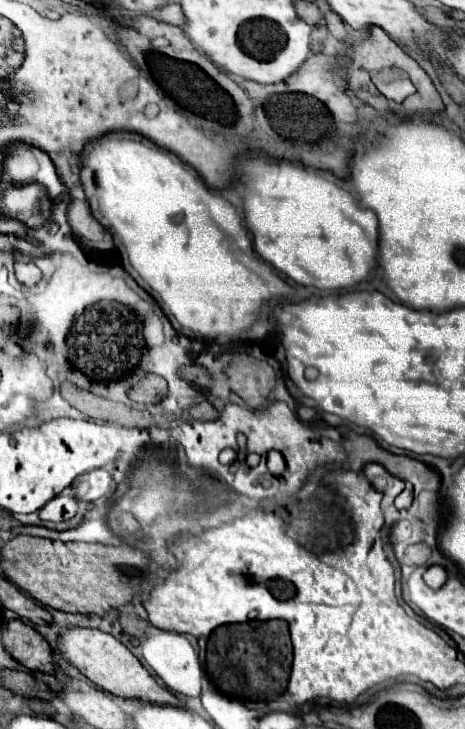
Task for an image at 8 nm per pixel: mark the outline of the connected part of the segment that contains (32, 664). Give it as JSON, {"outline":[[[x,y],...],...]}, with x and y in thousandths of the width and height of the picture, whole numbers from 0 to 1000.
{"outline":[[[24,850],[6,872],[11,892],[54,916],[84,919],[97,925],[118,925],[118,905],[105,881],[62,856],[45,850]]]}

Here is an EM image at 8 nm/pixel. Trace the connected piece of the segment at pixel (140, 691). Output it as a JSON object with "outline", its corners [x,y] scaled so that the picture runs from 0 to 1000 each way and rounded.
{"outline":[[[153,861],[144,864],[131,878],[131,894],[135,900],[161,911],[200,938],[222,944],[226,949],[239,949],[256,957],[269,960],[303,960],[316,966],[342,966],[342,968],[398,968],[385,957],[376,957],[363,947],[342,941],[333,930],[308,916],[308,911],[277,894],[273,886],[265,886],[247,872],[217,867],[217,864],[196,864],[196,861]]]}

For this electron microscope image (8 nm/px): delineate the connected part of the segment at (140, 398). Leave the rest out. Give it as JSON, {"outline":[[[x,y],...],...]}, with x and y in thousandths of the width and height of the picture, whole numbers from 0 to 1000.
{"outline":[[[320,513],[295,532],[277,535],[277,546],[308,554],[342,554],[359,546],[359,524],[346,516]]]}

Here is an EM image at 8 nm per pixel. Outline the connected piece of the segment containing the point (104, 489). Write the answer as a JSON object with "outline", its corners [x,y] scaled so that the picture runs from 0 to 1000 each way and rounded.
{"outline":[[[200,645],[174,653],[166,664],[157,664],[157,675],[170,686],[200,689],[209,683],[222,683],[239,672],[239,667],[243,667],[243,656],[234,645]]]}

